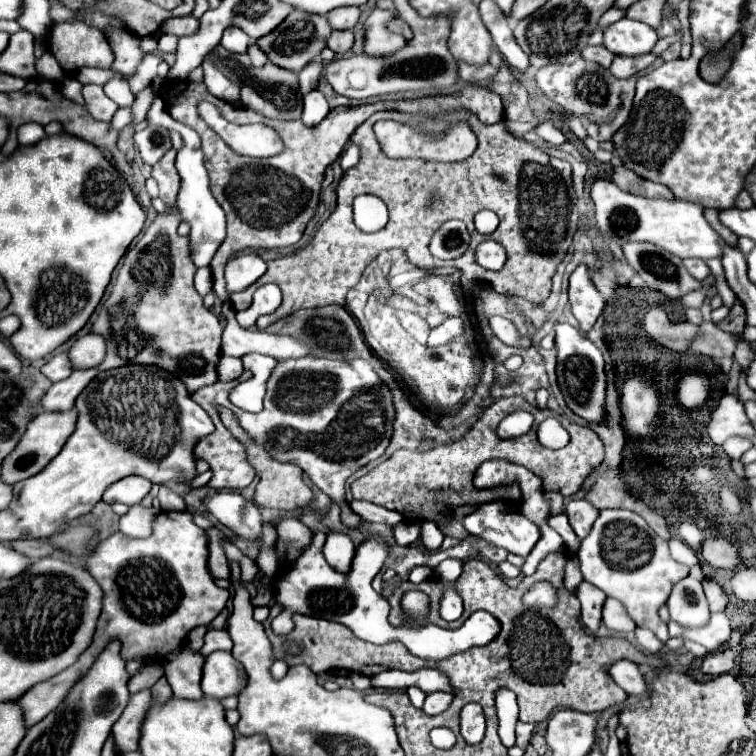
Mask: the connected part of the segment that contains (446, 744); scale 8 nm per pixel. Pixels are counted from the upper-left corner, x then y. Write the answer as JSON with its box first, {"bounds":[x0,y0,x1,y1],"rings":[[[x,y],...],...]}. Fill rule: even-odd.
{"bounds":[430,729,456,749],"rings":[[[432,729],[430,739],[440,749],[450,749],[456,743],[456,737],[454,737],[454,733],[450,729]]]}

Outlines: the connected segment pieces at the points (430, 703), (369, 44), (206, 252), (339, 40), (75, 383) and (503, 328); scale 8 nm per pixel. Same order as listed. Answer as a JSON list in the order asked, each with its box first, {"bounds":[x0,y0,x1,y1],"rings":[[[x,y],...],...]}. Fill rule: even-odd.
[{"bounds":[424,691,452,715],"rings":[[[436,691],[436,693],[428,693],[426,701],[424,701],[424,713],[426,715],[440,715],[444,713],[452,703],[452,693],[444,693],[444,691]]]},{"bounds":[364,9,406,55],"rings":[[[374,9],[370,17],[366,19],[366,41],[364,51],[370,55],[382,55],[382,53],[394,53],[400,45],[406,43],[406,39],[398,33],[390,33],[386,29],[388,19],[392,19],[392,11],[388,9]]]},{"bounds":[152,123,226,269],"rings":[[[178,123],[176,131],[180,133],[180,137],[184,141],[182,149],[176,155],[176,169],[178,169],[178,175],[180,175],[180,191],[178,191],[174,207],[162,203],[160,199],[152,199],[152,205],[158,213],[176,211],[180,215],[180,219],[190,225],[190,235],[188,235],[190,255],[192,255],[194,265],[200,269],[200,267],[206,267],[212,261],[216,249],[224,241],[226,215],[224,215],[224,209],[214,199],[214,195],[210,193],[210,181],[208,181],[208,173],[206,173],[206,167],[204,167],[204,157],[202,157],[202,151],[200,151],[200,135],[194,129],[190,129],[182,123]]]},{"bounds":[328,31,354,55],"rings":[[[332,31],[328,47],[336,53],[336,55],[346,55],[350,51],[354,43],[354,33],[352,31]]]},{"bounds":[42,369,98,411],"rings":[[[78,369],[72,371],[72,375],[64,381],[54,383],[46,395],[42,397],[42,407],[44,411],[68,411],[74,407],[74,399],[78,397],[78,393],[82,393],[82,389],[98,375],[98,369]]]},{"bounds":[490,317,532,349],"rings":[[[490,317],[490,329],[494,331],[494,335],[510,345],[510,347],[518,347],[518,349],[528,349],[532,345],[532,337],[530,335],[520,335],[520,331],[512,325],[512,321],[504,319],[504,317]]]}]

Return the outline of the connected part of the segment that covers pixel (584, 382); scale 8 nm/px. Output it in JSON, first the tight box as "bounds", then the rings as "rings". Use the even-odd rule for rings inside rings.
{"bounds":[554,323,606,423],"rings":[[[568,323],[556,325],[554,331],[558,349],[558,385],[568,409],[590,423],[606,423],[606,373],[600,349],[582,331]]]}

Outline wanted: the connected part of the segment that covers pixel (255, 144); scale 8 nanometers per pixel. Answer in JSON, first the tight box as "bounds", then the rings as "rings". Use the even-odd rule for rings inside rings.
{"bounds":[200,101,284,157],"rings":[[[202,101],[200,107],[200,117],[238,153],[238,155],[248,155],[248,157],[274,157],[284,151],[284,143],[280,135],[264,125],[264,123],[254,123],[254,125],[234,125],[228,123],[218,109]]]}

